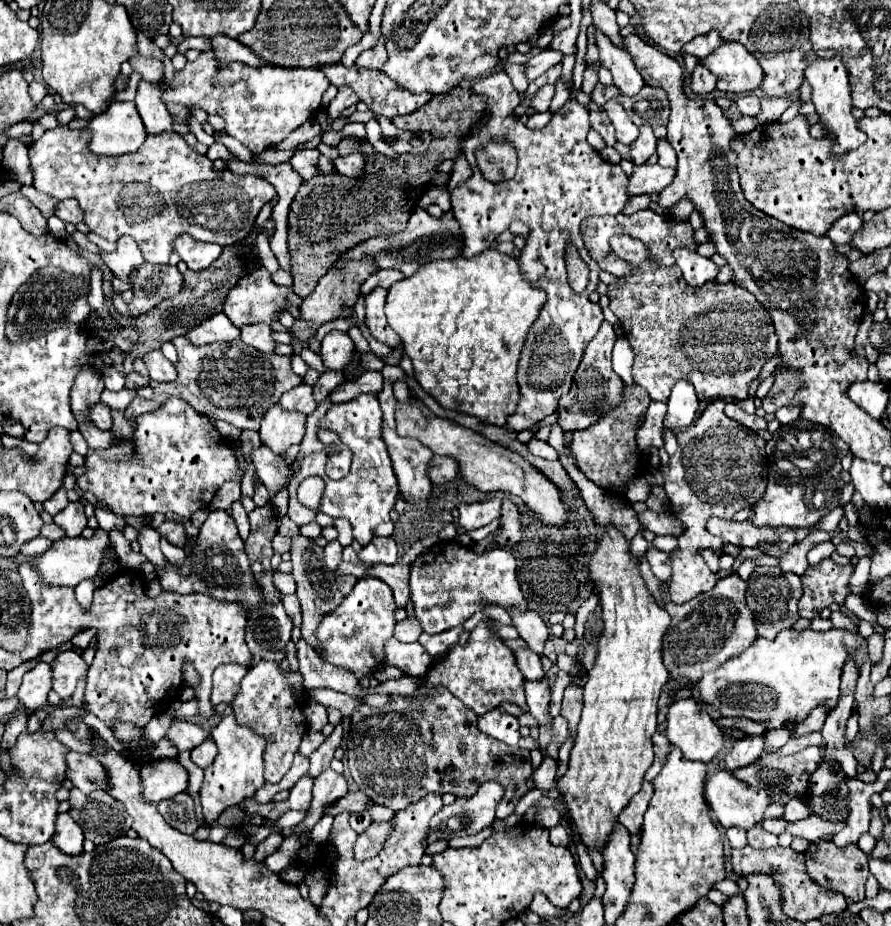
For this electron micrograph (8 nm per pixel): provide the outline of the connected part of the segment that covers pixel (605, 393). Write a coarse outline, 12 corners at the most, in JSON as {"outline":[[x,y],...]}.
{"outline":[[605,320],[561,396],[557,424],[585,430],[621,404]]}

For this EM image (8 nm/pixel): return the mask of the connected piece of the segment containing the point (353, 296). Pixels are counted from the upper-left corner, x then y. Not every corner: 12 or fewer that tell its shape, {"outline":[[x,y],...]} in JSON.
{"outline":[[371,258],[331,270],[301,304],[303,320],[289,328],[307,342],[343,304],[359,284],[379,270]]}

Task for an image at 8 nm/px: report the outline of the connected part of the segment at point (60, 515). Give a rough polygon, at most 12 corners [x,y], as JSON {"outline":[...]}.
{"outline":[[73,502],[53,516],[65,536],[81,536],[87,526],[83,504]]}

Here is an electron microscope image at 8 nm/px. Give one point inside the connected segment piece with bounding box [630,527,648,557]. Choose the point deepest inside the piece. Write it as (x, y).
(639, 545)

